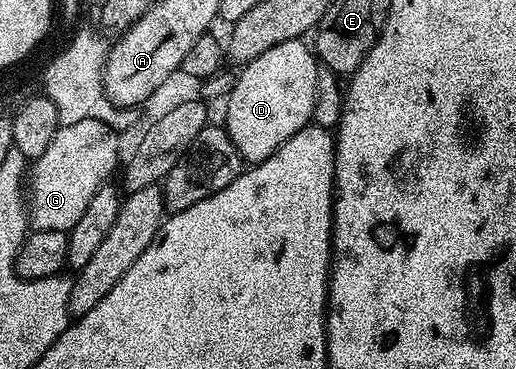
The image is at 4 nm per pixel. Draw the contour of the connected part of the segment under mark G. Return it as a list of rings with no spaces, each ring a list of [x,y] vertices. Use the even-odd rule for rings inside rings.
[[[98,119],[81,121],[74,126],[60,126],[57,134],[48,144],[47,150],[38,160],[33,161],[28,178],[28,218],[36,230],[69,230],[80,220],[85,207],[92,200],[96,190],[107,183],[117,162],[120,162],[119,133]]]

